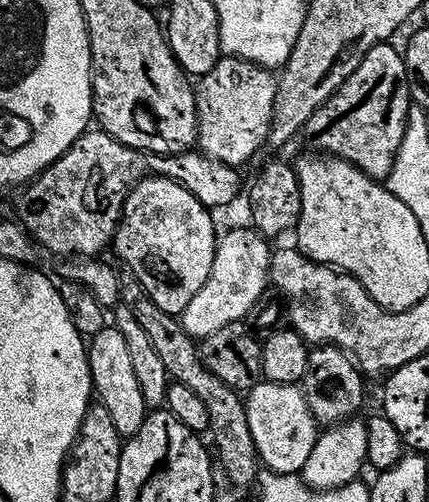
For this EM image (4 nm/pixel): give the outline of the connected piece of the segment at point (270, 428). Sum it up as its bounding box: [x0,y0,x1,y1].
[245,382,317,476]

